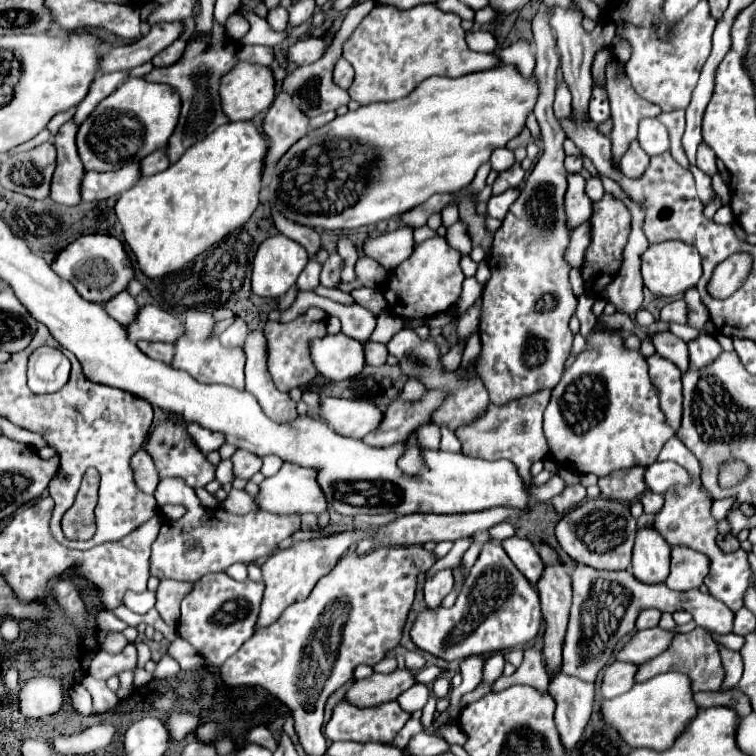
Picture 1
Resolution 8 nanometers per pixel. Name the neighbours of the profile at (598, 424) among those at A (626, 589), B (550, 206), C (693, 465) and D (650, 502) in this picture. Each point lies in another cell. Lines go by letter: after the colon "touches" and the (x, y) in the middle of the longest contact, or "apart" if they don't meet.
A: apart
B: touches (560, 377)
C: touches (663, 446)
D: apart

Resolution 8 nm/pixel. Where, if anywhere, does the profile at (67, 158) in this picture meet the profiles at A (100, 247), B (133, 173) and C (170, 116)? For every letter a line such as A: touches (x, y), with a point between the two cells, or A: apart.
A: apart
B: touches (79, 187)
C: touches (78, 151)

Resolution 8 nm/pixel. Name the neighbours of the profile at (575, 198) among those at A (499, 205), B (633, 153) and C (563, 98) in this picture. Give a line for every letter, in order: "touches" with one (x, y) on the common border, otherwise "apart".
A: apart
B: apart
C: apart

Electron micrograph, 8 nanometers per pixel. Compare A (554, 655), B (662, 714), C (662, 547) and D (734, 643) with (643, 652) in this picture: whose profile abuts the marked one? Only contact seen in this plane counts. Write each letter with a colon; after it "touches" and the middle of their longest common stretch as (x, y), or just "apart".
A: apart
B: apart
C: apart
D: apart

